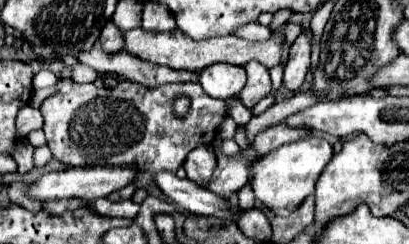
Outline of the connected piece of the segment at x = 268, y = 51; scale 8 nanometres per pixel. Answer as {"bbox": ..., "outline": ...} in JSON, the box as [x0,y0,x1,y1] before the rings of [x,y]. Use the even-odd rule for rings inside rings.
{"bbox":[125,29,285,71],"outline":[[[131,29],[125,33],[125,49],[133,55],[139,55],[139,59],[147,59],[155,65],[165,65],[169,69],[189,69],[189,71],[201,71],[213,63],[231,63],[231,65],[245,65],[251,59],[257,59],[265,67],[275,67],[281,63],[281,51],[283,51],[285,39],[281,33],[273,33],[267,41],[243,41],[235,35],[215,37],[215,39],[203,39],[193,41],[183,31],[169,31],[169,33],[155,33],[145,29]]]}

